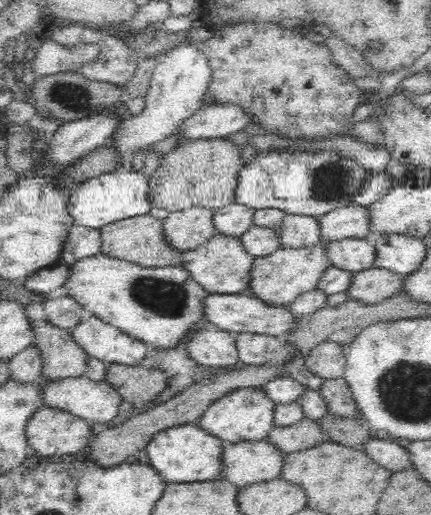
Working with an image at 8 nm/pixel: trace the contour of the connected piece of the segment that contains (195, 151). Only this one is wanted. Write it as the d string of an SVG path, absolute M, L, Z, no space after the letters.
M230 137L196 138L178 143L171 152L160 157L157 173L149 178L155 206L168 211L191 206L206 206L215 210L234 203L240 172L247 165L242 158L243 152Z

